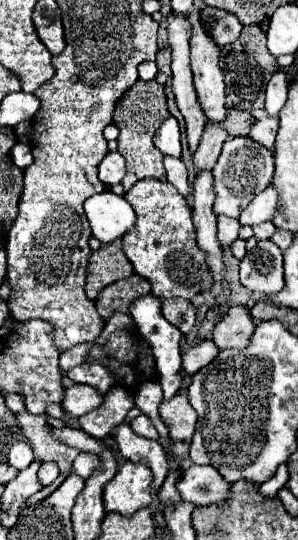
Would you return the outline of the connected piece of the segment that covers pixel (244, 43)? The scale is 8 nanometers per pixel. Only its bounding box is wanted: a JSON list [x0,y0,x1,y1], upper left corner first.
[220,25,280,111]

